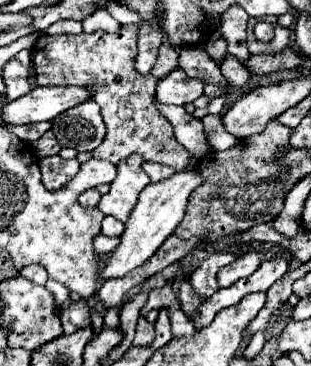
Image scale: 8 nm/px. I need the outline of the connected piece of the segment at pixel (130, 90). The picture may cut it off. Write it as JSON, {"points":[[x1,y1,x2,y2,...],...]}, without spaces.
{"points":[[123,25,121,33,109,35,103,31,81,35,39,35,33,45,33,69,39,85,57,87,85,87,91,91,91,99,101,105,101,117,107,127,105,139,91,153,97,159,109,159,113,165,119,161,141,155,143,161,155,161,169,165,175,171,189,167,189,151,183,149,173,137,173,125,163,117,155,103,153,91,157,79,153,75,141,75,135,69,137,55,137,27]]}

